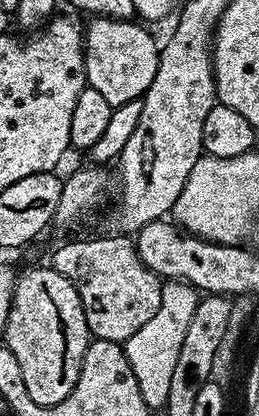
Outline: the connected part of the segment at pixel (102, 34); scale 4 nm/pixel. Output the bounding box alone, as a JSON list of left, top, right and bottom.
[83,16,158,106]

